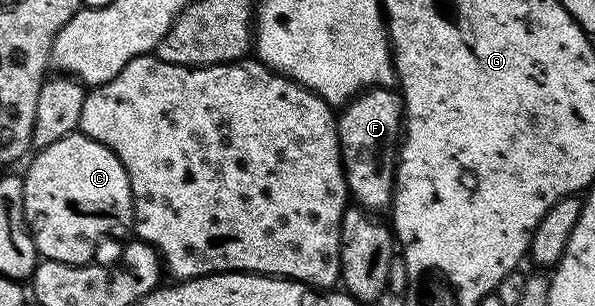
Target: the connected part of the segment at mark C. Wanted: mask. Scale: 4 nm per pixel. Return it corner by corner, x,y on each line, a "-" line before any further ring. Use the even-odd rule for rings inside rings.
77,131
50,143
50,147
39,150
37,157
28,165
28,174
23,174
24,216
27,220
36,252
45,261
61,261
67,265
86,265
108,236
116,237
133,228
132,188
126,175
126,167
102,143
85,137

